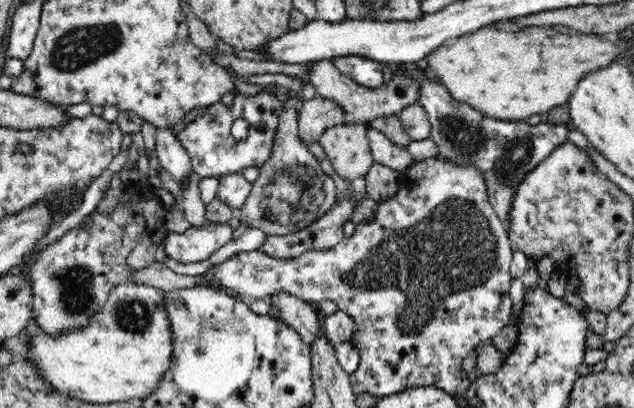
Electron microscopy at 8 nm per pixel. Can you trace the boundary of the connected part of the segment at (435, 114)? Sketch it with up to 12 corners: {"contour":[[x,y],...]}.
{"contour":[[417,71],[437,156],[473,164],[505,226],[567,125],[493,119]]}

